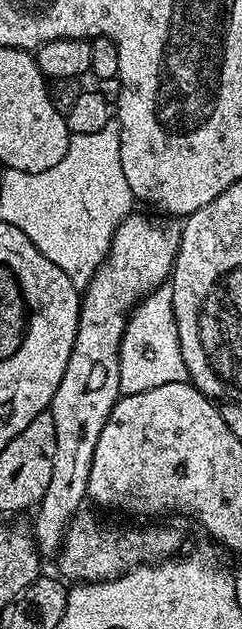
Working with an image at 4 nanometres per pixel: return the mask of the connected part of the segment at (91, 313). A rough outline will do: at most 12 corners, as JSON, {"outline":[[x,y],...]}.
{"outline":[[126,216],[82,289],[34,509],[54,557],[120,398],[132,308],[168,283],[180,225]]}

